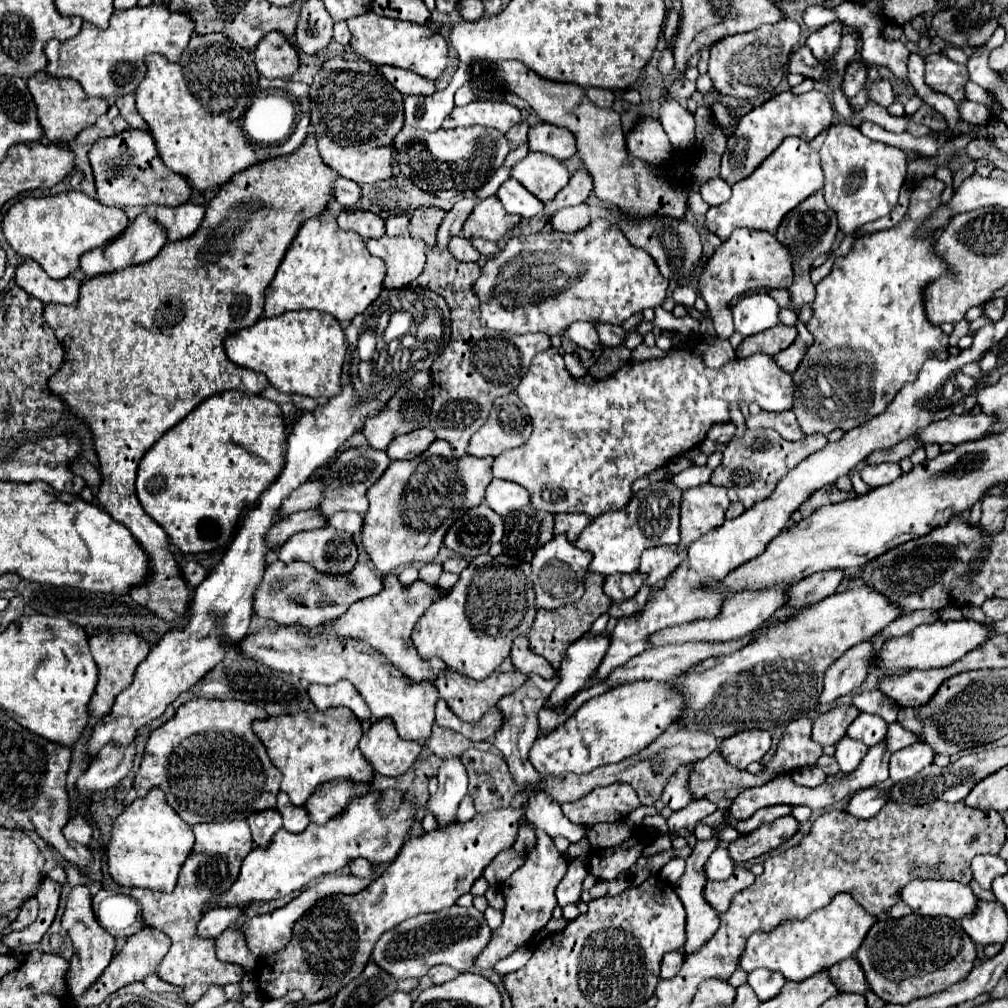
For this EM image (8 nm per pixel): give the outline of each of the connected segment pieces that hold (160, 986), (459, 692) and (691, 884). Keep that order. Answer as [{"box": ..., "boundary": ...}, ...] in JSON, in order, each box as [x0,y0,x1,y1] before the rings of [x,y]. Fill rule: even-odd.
[{"box":[144,976,182,996],"boundary":[[[148,976],[148,978],[144,980],[144,986],[146,986],[150,992],[158,992],[158,994],[176,994],[176,996],[182,994],[180,988],[174,988],[172,984],[166,984],[166,982],[160,980],[158,976]]]},{"box":[436,668,526,724],"boundary":[[[444,668],[442,670],[442,676],[436,678],[436,688],[438,688],[438,694],[446,700],[446,704],[450,706],[450,710],[460,716],[464,722],[470,722],[470,724],[476,724],[488,708],[496,706],[498,700],[510,692],[514,692],[516,688],[522,686],[522,682],[526,680],[526,674],[518,672],[518,670],[512,670],[512,672],[494,672],[490,674],[486,680],[470,680],[458,672],[454,672],[452,668]]]},{"box":[676,840,720,954],"boundary":[[[700,840],[696,844],[696,848],[692,850],[692,854],[688,856],[688,862],[686,862],[686,872],[682,874],[682,878],[676,882],[676,894],[678,898],[682,900],[684,908],[686,908],[686,934],[688,934],[688,940],[686,940],[686,946],[684,946],[684,952],[690,954],[694,950],[698,950],[702,944],[706,944],[714,932],[718,930],[720,926],[720,918],[718,918],[718,912],[714,908],[710,908],[710,904],[704,900],[704,884],[706,884],[706,876],[704,876],[704,862],[708,860],[708,856],[712,854],[712,850],[718,846],[718,840]]]}]

